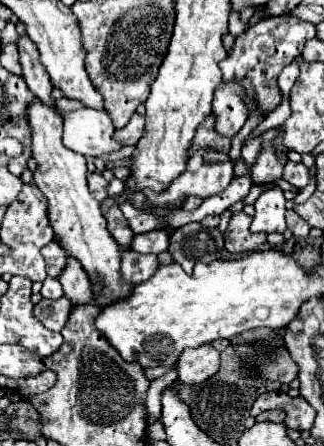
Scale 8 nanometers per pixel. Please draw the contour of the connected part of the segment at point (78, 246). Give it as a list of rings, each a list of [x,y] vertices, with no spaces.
[[[34,99],[28,105],[26,113],[32,131],[32,157],[38,163],[38,167],[34,169],[34,183],[48,199],[48,219],[54,229],[54,239],[60,243],[68,257],[76,259],[82,265],[90,283],[92,277],[98,275],[98,291],[92,291],[94,303],[98,307],[108,307],[112,303],[128,299],[134,285],[124,281],[120,275],[122,249],[106,229],[106,219],[102,215],[100,203],[88,191],[86,157],[64,149],[64,143],[60,139],[62,115],[56,113],[56,109],[44,105],[40,99]]]

